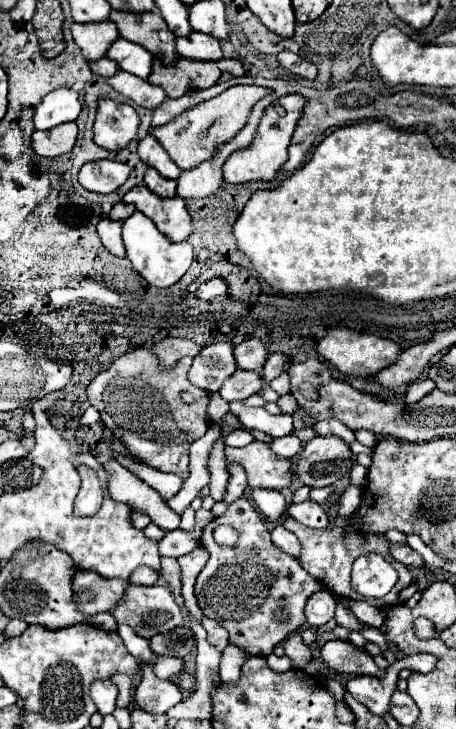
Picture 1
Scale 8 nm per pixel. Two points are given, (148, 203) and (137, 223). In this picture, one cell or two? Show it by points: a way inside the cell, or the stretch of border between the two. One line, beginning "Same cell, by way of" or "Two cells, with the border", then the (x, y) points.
Two cells, with the border (136, 210), (149, 217), (157, 226), (157, 229), (164, 233), (171, 241), (187, 240)

